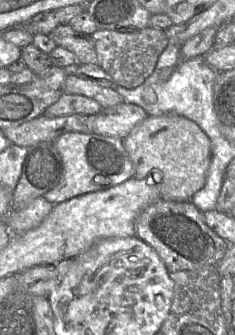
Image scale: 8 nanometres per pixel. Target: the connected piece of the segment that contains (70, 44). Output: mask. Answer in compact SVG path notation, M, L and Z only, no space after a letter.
M70 24L58 25L49 35L58 45L74 53L78 65L99 65L99 58L91 36L77 32Z

